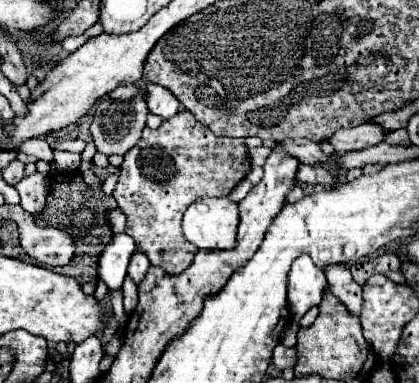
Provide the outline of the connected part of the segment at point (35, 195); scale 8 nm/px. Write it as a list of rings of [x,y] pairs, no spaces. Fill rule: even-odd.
[[[44,173],[28,175],[20,181],[16,191],[20,193],[20,205],[28,213],[40,215],[44,211],[46,195],[48,195],[48,175],[44,175]]]

